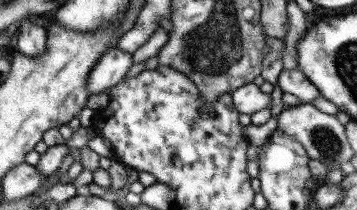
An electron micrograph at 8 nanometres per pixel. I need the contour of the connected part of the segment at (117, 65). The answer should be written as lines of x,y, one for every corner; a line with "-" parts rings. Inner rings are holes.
116,47
110,48
95,61
93,69
87,75
87,81
85,81
87,97
107,91
109,87
119,83
131,65
133,65
131,55

